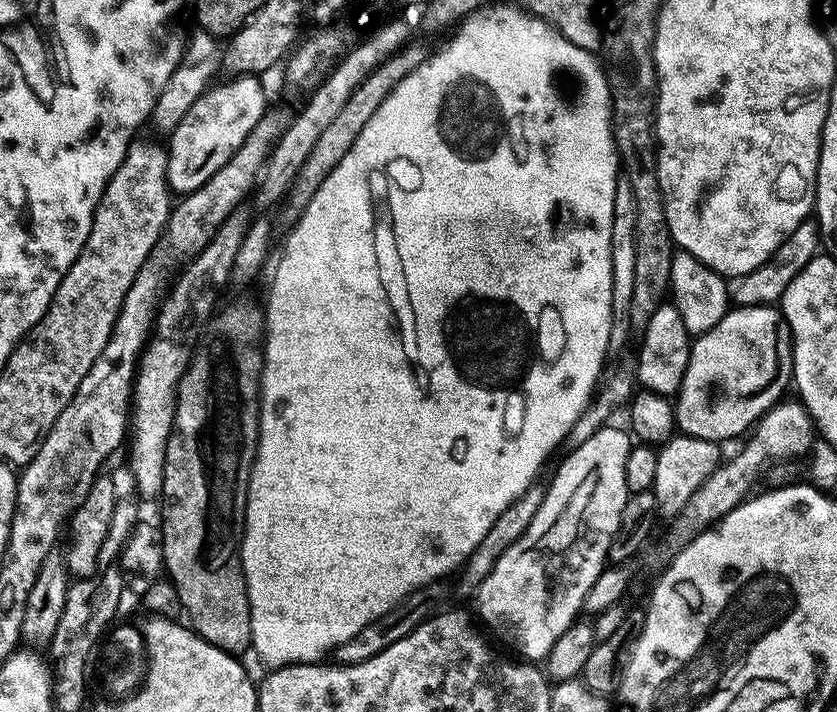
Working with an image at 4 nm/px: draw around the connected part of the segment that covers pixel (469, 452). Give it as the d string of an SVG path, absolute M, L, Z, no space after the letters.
M492 2L492 3L489 3L489 4L488 4L488 5L487 5L487 6L485 6L485 7L480 7L480 8L479 8L479 9L477 9L477 10L476 10L476 11L475 11L475 12L473 12L473 13L472 13L472 14L471 14L471 15L469 15L469 16L466 16L466 17L464 17L464 19L463 19L463 21L462 21L462 23L461 23L461 24L460 24L460 25L459 25L459 27L457 27L457 28L456 28L456 29L455 29L455 31L453 31L453 32L452 32L452 33L451 33L451 35L453 35L453 36L452 36L452 41L450 41L450 42L449 42L449 44L448 44L448 45L446 45L446 46L445 46L445 48L440 48L440 49L438 49L438 50L437 50L437 52L436 52L436 53L434 53L434 52L432 52L432 53L431 53L431 55L429 55L429 56L428 56L428 57L427 57L427 59L424 59L424 60L423 60L423 62L422 62L422 63L421 63L421 64L420 64L420 65L418 65L418 67L417 67L417 68L416 68L416 69L415 69L415 70L413 70L413 72L412 72L412 73L410 73L410 74L406 74L406 76L405 76L405 77L404 77L404 78L402 78L402 80L401 80L401 81L400 81L400 82L398 82L398 83L397 83L397 84L396 84L396 85L395 85L395 86L394 86L394 88L393 88L393 90L392 90L392 92L391 92L391 93L390 93L390 94L389 94L389 96L388 96L388 97L386 97L386 99L385 99L385 100L384 100L384 101L383 101L383 102L382 102L382 104L381 104L381 105L380 105L380 106L378 106L378 110L375 110L375 111L374 111L374 116L373 116L373 117L372 117L372 118L370 118L370 120L369 120L369 121L368 121L368 123L367 123L367 124L366 124L366 126L364 126L364 127L363 127L363 128L362 128L362 132L361 132L361 133L360 133L360 134L358 134L358 136L357 136L357 138L356 138L356 139L354 139L354 144L353 144L353 145L352 145L352 146L350 146L350 150L348 150L348 151L347 151L347 152L346 152L346 156L345 156L345 157L344 157L344 158L342 158L342 162L338 162L338 166L334 166L334 170L330 170L330 174L329 174L329 175L328 175L328 177L327 177L327 178L326 178L326 182L322 182L322 186L318 186L318 194L314 194L314 198L310 198L310 206L306 206L306 210L305 210L305 211L304 211L304 213L302 213L302 215L301 215L301 216L300 216L300 220L299 220L299 221L298 221L298 223L297 223L297 224L295 224L295 226L294 226L294 227L293 227L293 228L292 228L292 229L291 229L291 231L289 231L289 232L292 232L292 233L290 233L290 234L289 234L289 236L288 236L288 241L286 241L286 242L285 242L285 244L284 244L284 253L282 253L282 254L281 254L281 256L280 256L280 261L278 261L278 262L277 262L277 264L276 264L276 273L274 273L274 274L273 274L273 276L272 276L272 289L270 289L270 290L269 290L269 292L268 292L268 308L267 308L267 307L266 307L266 335L265 335L265 338L264 338L264 346L263 346L263 349L262 349L262 351L263 351L263 353L264 353L264 372L263 372L263 374L262 374L262 375L260 375L260 440L259 440L259 442L257 442L257 443L256 443L256 457L255 457L255 458L254 458L254 462L253 462L253 463L252 463L252 473L251 473L251 474L250 474L250 482L249 482L249 483L248 483L248 505L247 505L247 506L246 506L246 514L245 514L245 515L244 515L244 536L243 536L243 537L242 537L242 539L240 539L240 565L241 565L241 566L242 566L242 570L243 570L243 571L244 571L244 581L245 581L245 582L246 582L246 590L247 590L247 591L248 591L248 601L249 601L249 602L250 602L250 626L251 626L251 627L252 627L252 648L253 648L253 649L254 649L254 652L257 652L257 654L258 654L258 655L260 655L260 656L261 656L261 658L262 658L262 659L264 659L264 660L265 660L265 662L266 662L266 663L268 663L268 666L271 666L271 667L272 667L272 668L282 668L282 667L284 667L284 665L286 665L286 664L306 664L306 663L309 663L309 662L320 662L320 661L323 661L323 660L324 660L324 659L325 659L325 657L327 657L327 656L324 656L324 655L326 655L326 654L327 654L327 652L328 652L328 651L329 651L329 652L328 652L328 655L329 655L329 653L331 653L331 652L332 652L332 651L333 651L333 650L335 650L335 649L337 649L337 648L339 648L339 647L340 647L340 645L341 645L341 644L345 644L345 643L346 643L346 642L350 642L350 641L351 641L351 640L352 640L352 639L354 639L354 637L355 637L355 636L357 636L357 634L359 634L359 632L360 632L360 631L362 631L362 630L363 630L363 629L364 629L364 627L365 627L365 626L367 626L367 625L368 625L368 624L369 624L369 623L370 623L370 622L374 622L374 621L375 621L375 620L377 620L377 619L378 619L378 618L382 618L382 614L386 614L386 613L387 613L387 612L389 612L389 611L390 611L390 610L394 610L394 609L395 609L395 608L396 608L396 607L398 607L398 605L400 605L400 604L401 604L401 603L402 603L402 601L403 601L403 600L405 600L405 598L406 598L406 597L407 597L407 596L408 596L408 595L410 595L410 593L411 593L411 592L418 592L418 591L421 591L421 590L424 590L424 589L427 589L427 588L428 588L428 587L429 587L429 586L432 586L432 585L428 585L428 584L432 584L432 583L434 583L434 582L435 582L435 580L440 580L440 579L442 579L442 578L443 578L443 576L444 576L444 575L446 575L446 574L447 574L447 572L452 572L452 571L453 571L453 572L452 572L452 573L455 573L455 572L456 572L456 571L457 571L457 569L459 569L459 568L460 568L460 567L461 567L461 565L463 565L463 563L464 563L464 561L465 561L465 560L467 560L467 559L468 559L468 557L469 557L469 556L471 556L471 555L472 555L472 552L473 552L473 551L474 551L474 550L475 550L475 549L476 549L476 547L477 547L477 546L479 546L479 545L480 545L480 543L481 543L481 542L482 542L482 538L486 538L486 530L490 530L490 526L494 526L494 522L498 522L498 518L499 518L499 517L500 517L500 515L501 515L501 514L502 514L502 510L506 510L506 506L510 506L510 502L514 502L514 501L515 501L515 500L516 500L516 499L518 499L518 498L519 498L519 497L520 497L520 495L521 495L521 494L523 494L523 493L524 493L524 491L526 491L526 490L527 490L527 489L528 489L528 488L530 488L530 487L533 487L533 485L535 485L535 484L536 484L536 483L537 483L537 480L536 480L536 475L538 475L538 474L539 474L539 472L540 472L540 467L542 467L542 466L543 466L543 464L544 464L544 462L545 462L545 461L546 461L546 460L547 460L547 458L548 458L548 455L550 455L550 454L551 454L551 452L552 452L552 451L554 451L554 450L555 450L555 452L556 452L556 451L557 451L557 449L559 449L559 448L560 448L560 447L561 447L561 444L562 444L562 442L563 442L563 439L564 439L564 438L566 438L566 436L567 436L567 434L568 434L568 433L570 433L570 428L571 428L571 427L572 427L572 426L574 426L574 422L577 422L577 421L578 421L578 418L579 418L579 416L580 416L580 415L582 415L582 413L583 413L583 412L584 412L584 411L586 411L586 410L587 410L587 408L588 408L588 406L589 406L589 405L590 405L590 404L592 404L592 402L593 402L593 399L594 399L594 391L595 391L595 390L596 390L596 389L597 389L597 386L598 386L598 383L599 383L599 382L600 382L600 381L601 381L601 378L600 378L600 370L601 370L601 369L602 369L602 368L603 368L603 366L604 366L604 364L606 364L606 359L607 359L607 343L608 343L608 341L609 341L609 337L610 337L610 324L611 324L611 227L612 227L612 225L613 225L613 223L614 223L614 198L615 198L615 188L616 188L616 181L617 181L617 179L618 179L618 153L617 153L617 151L616 151L616 139L614 139L614 138L613 138L613 137L612 137L612 95L611 95L611 94L610 94L610 90L609 90L609 89L608 89L608 83L607 83L607 82L606 82L606 78L605 78L605 77L604 77L604 70L603 70L603 67L602 67L602 64L601 64L601 61L600 61L600 60L599 60L599 59L597 59L597 57L596 57L596 56L595 56L595 55L593 55L593 53L591 53L591 52L587 52L587 51L586 51L586 50L582 50L582 49L581 49L581 48L579 48L579 47L578 47L578 46L574 46L574 42L570 42L570 41L569 41L569 40L568 40L568 39L567 39L567 38L566 38L566 37L564 37L564 35L562 35L562 33L560 33L560 32L559 32L559 30L558 30L558 29L557 29L557 28L553 28L553 27L552 27L552 25L551 25L551 24L549 24L549 23L548 23L548 21L547 21L547 20L540 20L540 19L539 19L539 17L537 17L537 16L533 16L533 15L532 15L532 13L531 13L531 12L529 12L529 11L527 11L527 10L525 10L525 9L524 9L524 8L523 8L523 7L520 7L520 6L517 6L517 8L515 8L515 6L514 6L514 5L512 5L512 4L493 4L493 2Z

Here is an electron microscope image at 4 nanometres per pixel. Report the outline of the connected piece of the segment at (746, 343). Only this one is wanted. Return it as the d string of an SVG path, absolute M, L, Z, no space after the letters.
M733 307L714 330L695 337L691 345L686 374L674 400L676 426L683 435L717 442L743 437L769 408L781 403L780 395L790 388L792 334L779 307Z

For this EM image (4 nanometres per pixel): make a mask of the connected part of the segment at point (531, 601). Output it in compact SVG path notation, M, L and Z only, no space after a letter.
M603 426L582 446L563 457L565 460L544 488L542 506L538 506L534 522L530 522L523 534L508 547L506 554L494 562L494 570L490 570L474 597L474 603L480 607L479 619L484 619L510 643L517 644L519 655L529 661L540 662L550 654L554 642L572 627L579 617L576 615L581 615L586 590L594 586L598 574L606 567L608 547L616 537L622 506L626 506L630 495L626 486L626 458L630 458L630 450L634 447L633 437L623 427L610 427Z

